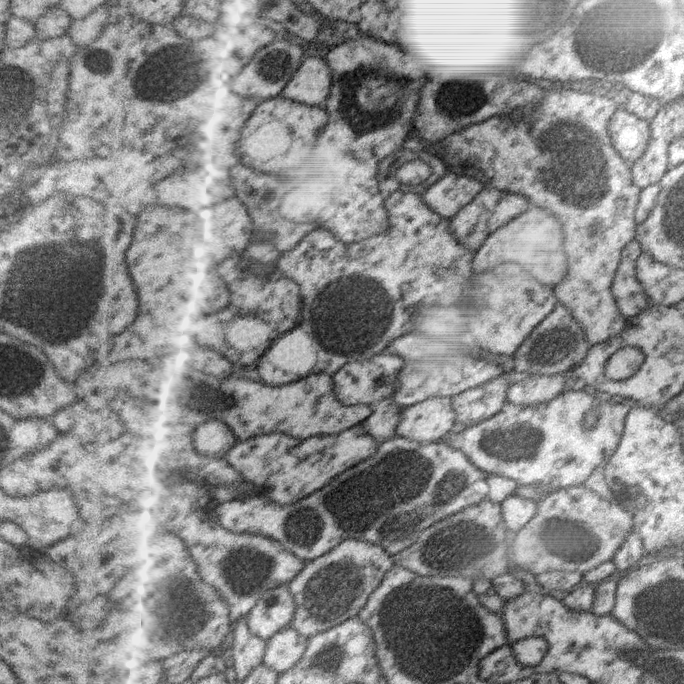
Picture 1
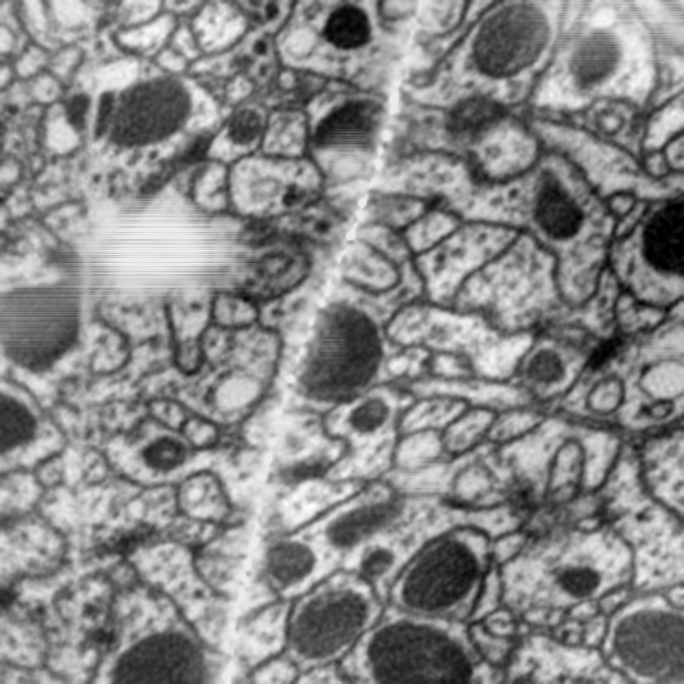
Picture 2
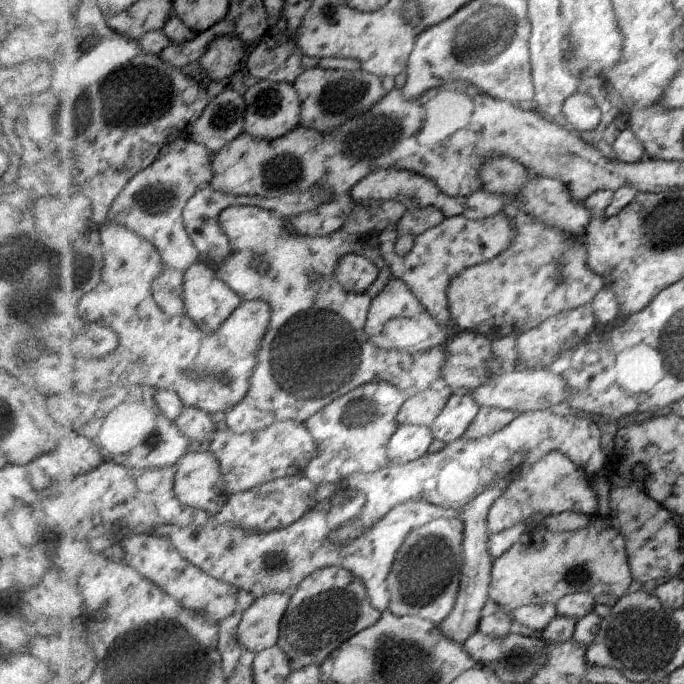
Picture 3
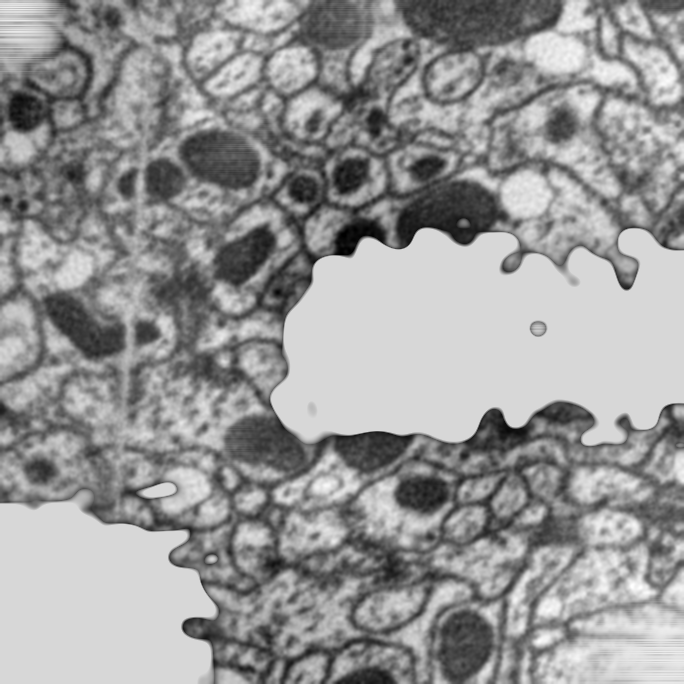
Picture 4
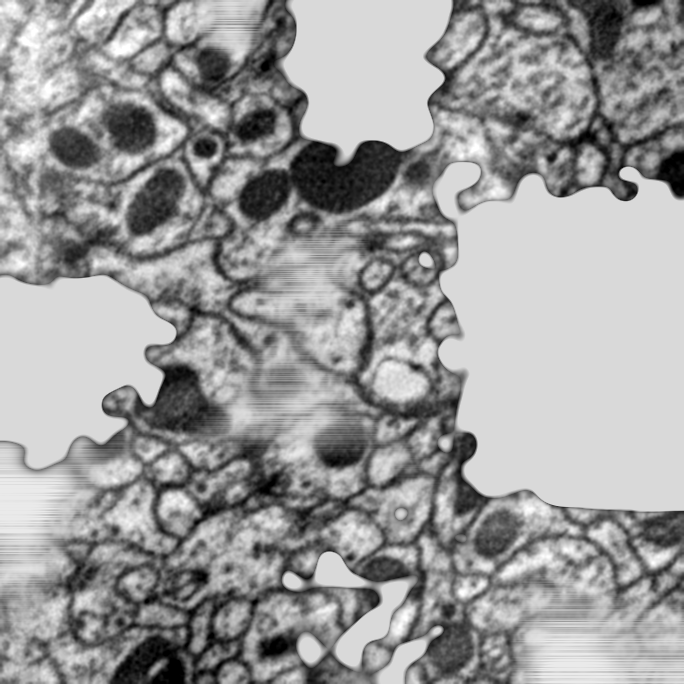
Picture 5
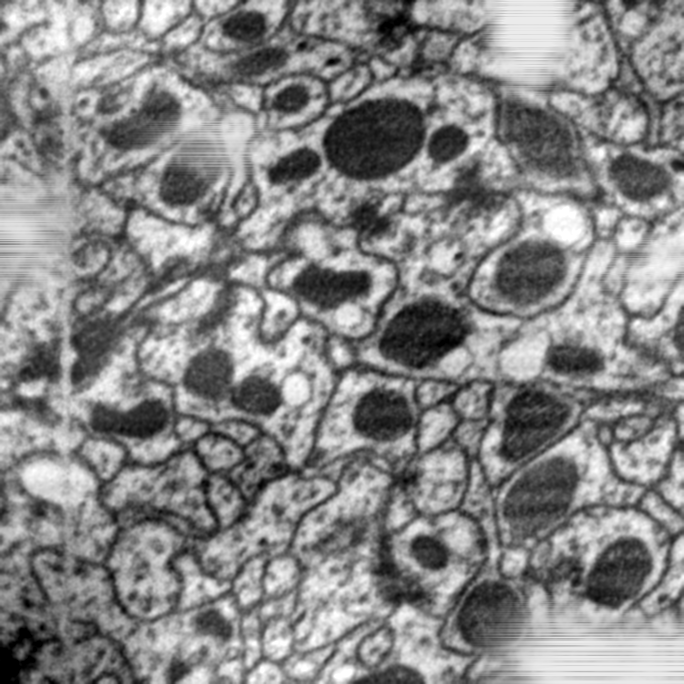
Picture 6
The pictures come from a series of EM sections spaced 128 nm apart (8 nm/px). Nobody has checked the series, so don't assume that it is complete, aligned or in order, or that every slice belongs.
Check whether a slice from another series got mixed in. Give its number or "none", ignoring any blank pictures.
none

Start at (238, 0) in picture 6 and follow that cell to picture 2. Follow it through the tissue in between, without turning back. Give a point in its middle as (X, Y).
(223, 25)

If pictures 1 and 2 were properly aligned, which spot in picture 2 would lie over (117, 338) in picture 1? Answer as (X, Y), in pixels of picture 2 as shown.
(94, 381)

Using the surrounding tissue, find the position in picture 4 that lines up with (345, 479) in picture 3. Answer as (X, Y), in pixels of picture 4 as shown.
(391, 557)

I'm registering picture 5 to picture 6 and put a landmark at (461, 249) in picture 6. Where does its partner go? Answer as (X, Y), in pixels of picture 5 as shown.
(428, 281)

